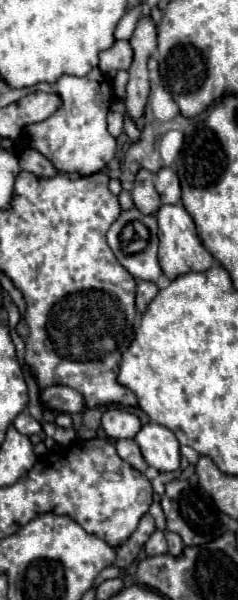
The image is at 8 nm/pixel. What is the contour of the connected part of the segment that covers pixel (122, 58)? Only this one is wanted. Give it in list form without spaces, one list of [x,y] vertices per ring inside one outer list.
[[[126,40],[116,42],[110,50],[100,54],[100,62],[98,64],[100,70],[107,76],[114,78],[118,68],[128,70],[130,64],[134,60],[134,50]]]

